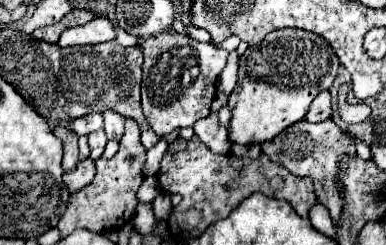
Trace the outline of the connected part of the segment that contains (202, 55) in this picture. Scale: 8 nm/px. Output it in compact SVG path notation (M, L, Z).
M162 32L156 36L146 38L142 44L144 52L144 80L142 80L142 110L146 116L146 122L158 136L170 136L178 132L180 128L194 126L198 120L206 118L210 114L210 104L216 96L216 84L218 76L226 64L226 50L216 50L214 44L204 44L186 36L180 36L178 32Z

